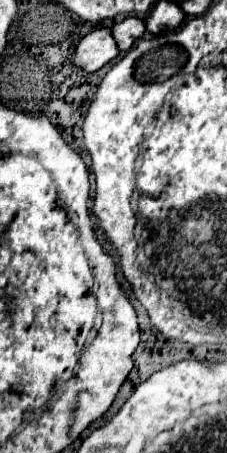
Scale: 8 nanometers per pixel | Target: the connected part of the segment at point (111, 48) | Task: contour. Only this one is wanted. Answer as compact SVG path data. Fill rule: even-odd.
M96 28L86 34L74 50L72 64L84 72L96 72L120 54L110 28Z

